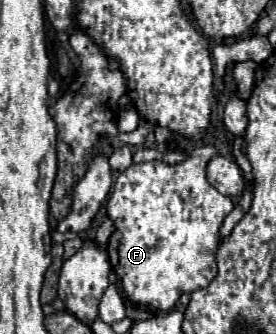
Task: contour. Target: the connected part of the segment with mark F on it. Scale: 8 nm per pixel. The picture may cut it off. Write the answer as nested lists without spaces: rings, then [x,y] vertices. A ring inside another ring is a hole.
[[[199,147],[197,159],[195,149],[175,165],[163,161],[133,163],[125,169],[107,199],[107,215],[115,221],[115,233],[109,239],[107,253],[109,261],[115,267],[117,277],[121,279],[121,293],[137,305],[145,305],[153,311],[171,311],[183,293],[193,293],[195,289],[207,287],[217,275],[215,253],[219,247],[219,231],[223,219],[231,213],[233,201],[227,195],[221,195],[205,177],[207,161],[217,155],[215,147]],[[183,191],[189,193],[189,199],[183,199]]]

